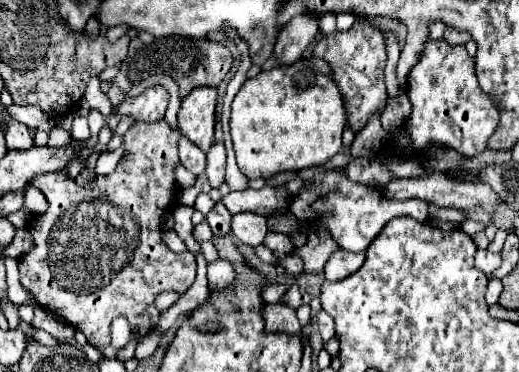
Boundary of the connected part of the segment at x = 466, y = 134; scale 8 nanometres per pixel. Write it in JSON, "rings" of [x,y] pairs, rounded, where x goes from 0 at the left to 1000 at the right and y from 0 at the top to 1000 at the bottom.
{"rings":[[[827,108],[811,161],[788,194],[784,258],[796,296],[780,349],[796,419],[811,419],[830,392],[857,392],[900,425],[934,403],[934,376],[958,339],[958,290],[931,253],[915,204],[915,161],[896,140],[896,124]]]}

